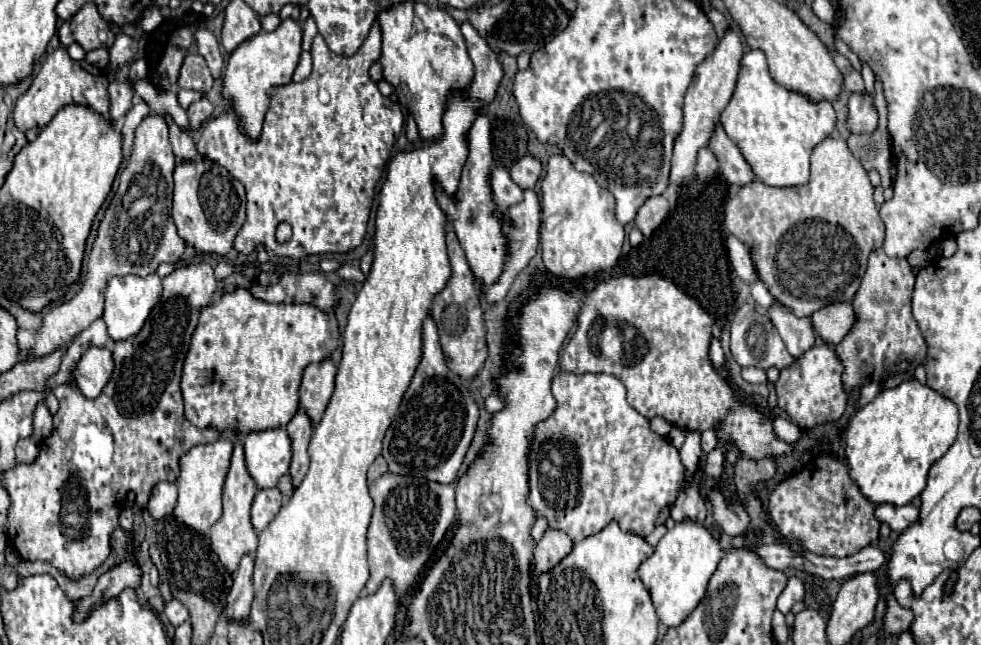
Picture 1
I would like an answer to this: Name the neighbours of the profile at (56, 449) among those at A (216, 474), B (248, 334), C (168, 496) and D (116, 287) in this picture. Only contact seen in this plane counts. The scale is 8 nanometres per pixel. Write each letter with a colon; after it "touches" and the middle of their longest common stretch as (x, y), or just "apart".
A: touches (189, 449)
B: touches (181, 374)
C: touches (153, 487)
D: touches (146, 319)

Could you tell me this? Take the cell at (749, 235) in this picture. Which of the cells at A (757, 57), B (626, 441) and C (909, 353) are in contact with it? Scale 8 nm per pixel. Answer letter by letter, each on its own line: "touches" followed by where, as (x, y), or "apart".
A: touches (809, 174)
B: apart
C: touches (864, 271)

